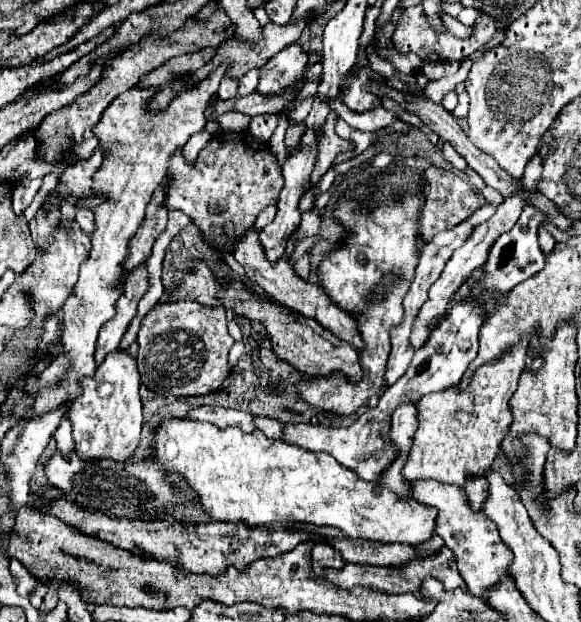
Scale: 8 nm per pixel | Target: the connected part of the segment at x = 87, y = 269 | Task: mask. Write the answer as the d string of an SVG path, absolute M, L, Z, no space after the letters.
M217 67L217 71L213 71L213 75L205 79L205 83L201 83L201 87L195 87L185 95L177 95L177 99L173 99L173 103L169 103L169 107L157 115L149 115L149 111L145 111L145 99L149 99L149 95L157 91L155 87L143 91L129 89L109 103L107 111L103 111L99 123L95 125L95 135L105 149L105 161L103 167L95 173L93 189L99 195L107 195L109 201L93 209L97 225L91 239L93 249L89 259L81 265L81 275L77 287L73 289L73 295L69 297L69 303L65 303L65 307L61 309L63 347L65 353L69 353L73 367L59 389L47 389L39 393L33 405L35 415L51 411L65 401L73 401L79 379L97 371L97 365L93 361L95 341L103 323L107 323L115 315L115 303L123 291L123 273L119 265L121 259L125 259L127 241L137 233L139 225L145 219L145 207L149 205L153 191L163 183L167 175L169 155L183 147L193 133L205 127L205 105L217 93L219 81L223 77L225 67Z

